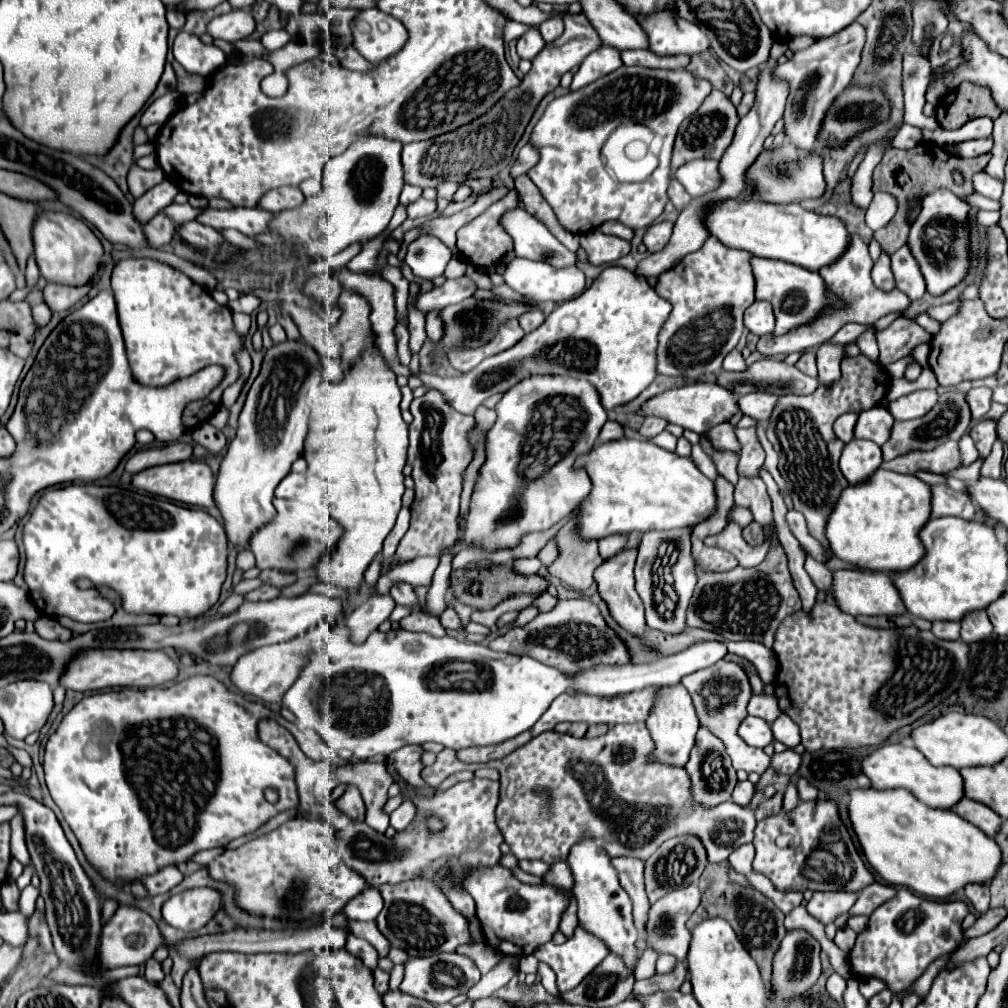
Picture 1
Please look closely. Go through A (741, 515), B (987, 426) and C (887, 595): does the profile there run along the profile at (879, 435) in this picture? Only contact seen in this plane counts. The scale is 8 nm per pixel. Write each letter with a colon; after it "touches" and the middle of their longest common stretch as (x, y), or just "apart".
A: apart
B: apart
C: apart

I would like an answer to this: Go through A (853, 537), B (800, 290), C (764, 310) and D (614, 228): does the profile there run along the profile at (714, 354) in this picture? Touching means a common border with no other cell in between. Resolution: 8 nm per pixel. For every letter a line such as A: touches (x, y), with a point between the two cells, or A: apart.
A: apart
B: touches (753, 276)
C: touches (743, 314)
D: apart

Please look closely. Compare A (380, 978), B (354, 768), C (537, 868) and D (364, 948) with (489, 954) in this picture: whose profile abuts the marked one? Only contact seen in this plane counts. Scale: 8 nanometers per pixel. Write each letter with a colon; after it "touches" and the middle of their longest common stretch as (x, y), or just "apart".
A: apart
B: apart
C: apart
D: apart

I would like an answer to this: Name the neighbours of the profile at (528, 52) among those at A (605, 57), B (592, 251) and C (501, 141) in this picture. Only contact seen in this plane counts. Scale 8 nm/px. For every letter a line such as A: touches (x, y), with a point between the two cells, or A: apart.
A: apart
B: apart
C: touches (540, 51)

